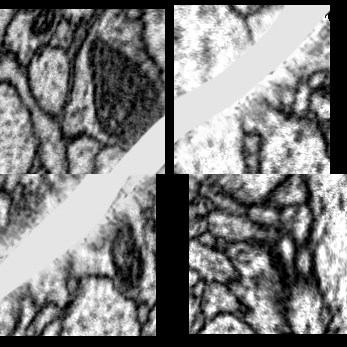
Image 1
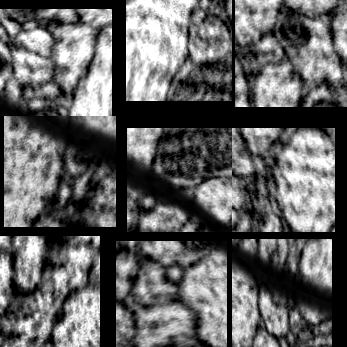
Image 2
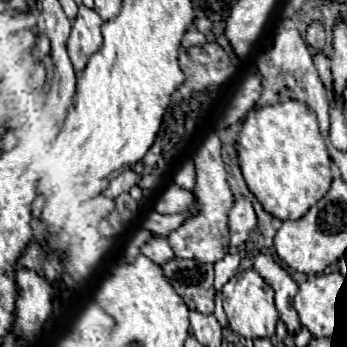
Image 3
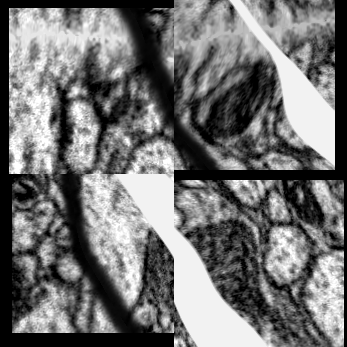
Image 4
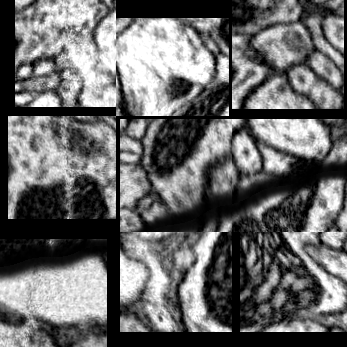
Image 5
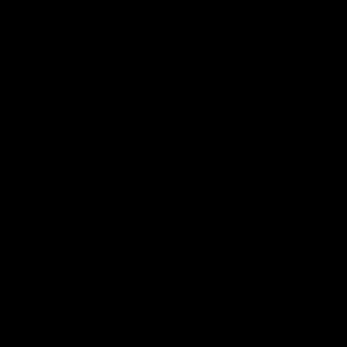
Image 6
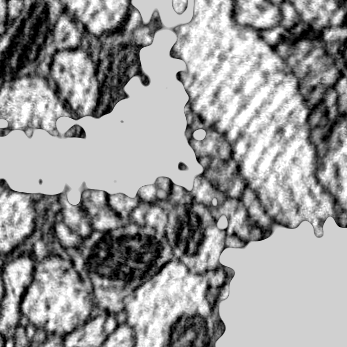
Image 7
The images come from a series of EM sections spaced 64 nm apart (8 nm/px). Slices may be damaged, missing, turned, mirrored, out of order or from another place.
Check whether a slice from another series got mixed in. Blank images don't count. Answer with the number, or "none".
5

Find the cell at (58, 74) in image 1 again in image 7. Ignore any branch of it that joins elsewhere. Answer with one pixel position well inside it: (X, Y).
(72, 74)

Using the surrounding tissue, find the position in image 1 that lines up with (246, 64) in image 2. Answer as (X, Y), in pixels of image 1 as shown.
(77, 50)

